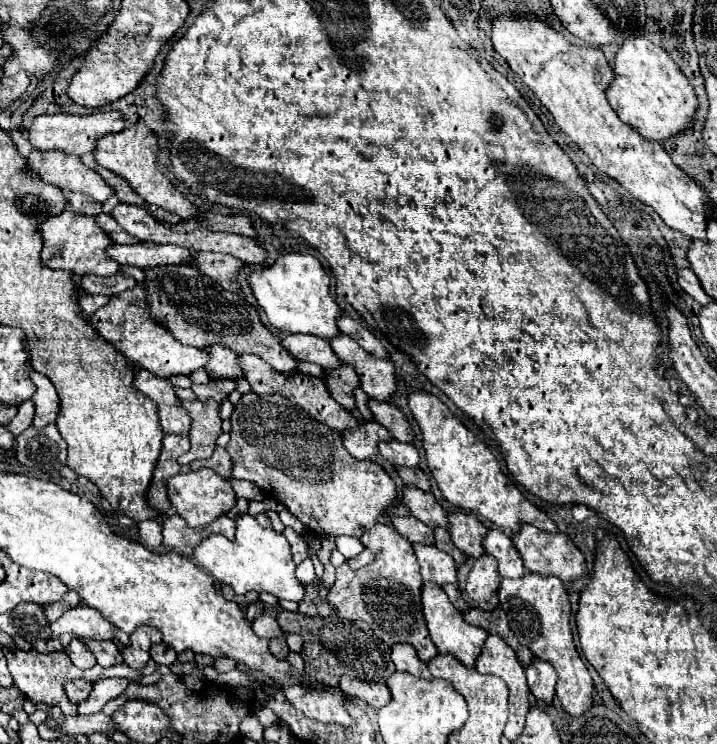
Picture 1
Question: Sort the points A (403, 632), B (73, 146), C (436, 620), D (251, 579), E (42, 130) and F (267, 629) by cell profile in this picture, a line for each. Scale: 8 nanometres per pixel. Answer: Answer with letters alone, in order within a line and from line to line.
A
B E
C
D
F

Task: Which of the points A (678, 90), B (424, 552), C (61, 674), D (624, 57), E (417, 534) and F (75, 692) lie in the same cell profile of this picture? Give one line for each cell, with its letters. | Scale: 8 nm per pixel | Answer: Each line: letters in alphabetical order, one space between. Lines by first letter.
A D
B
C
E
F

